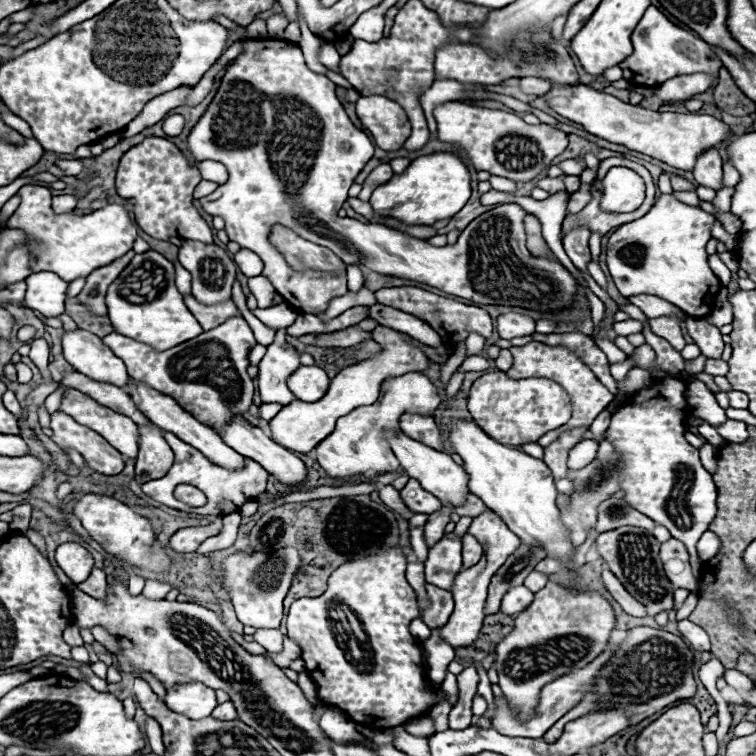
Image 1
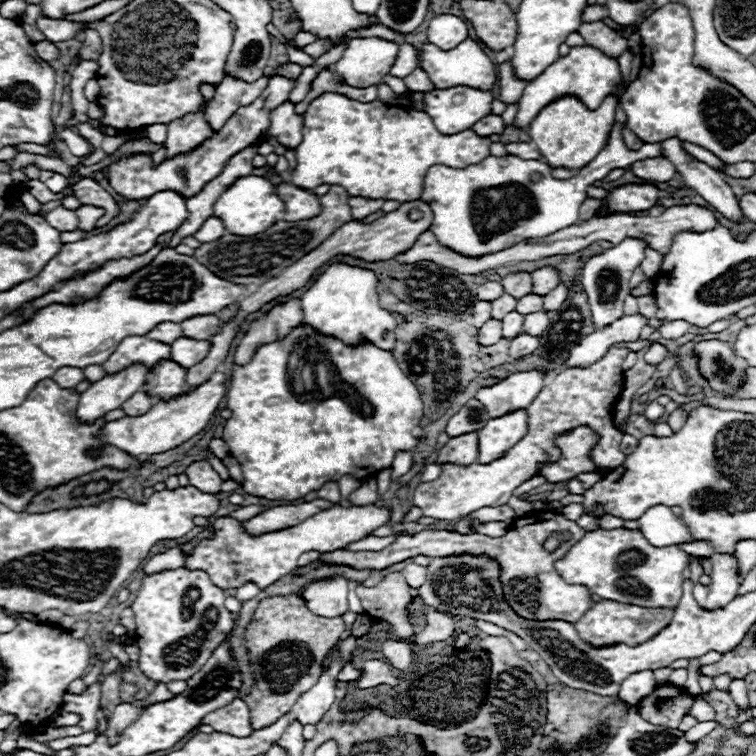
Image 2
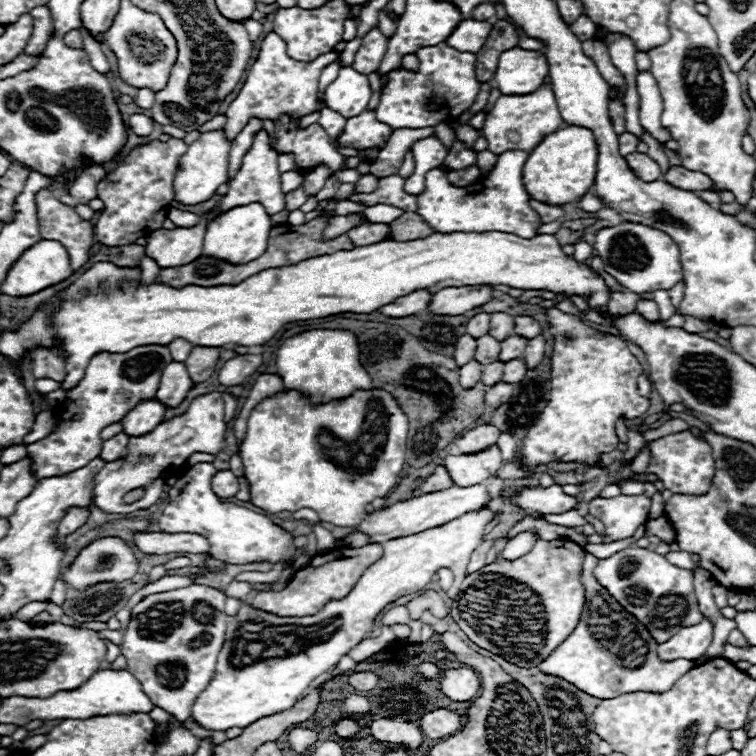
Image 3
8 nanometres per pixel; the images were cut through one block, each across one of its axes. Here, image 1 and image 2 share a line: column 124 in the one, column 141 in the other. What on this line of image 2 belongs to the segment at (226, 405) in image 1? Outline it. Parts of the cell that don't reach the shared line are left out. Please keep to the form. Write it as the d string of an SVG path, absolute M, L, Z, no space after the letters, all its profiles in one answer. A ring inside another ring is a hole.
M134 336L124 338L124 342L120 342L112 358L108 358L102 368L106 374L116 374L132 364L144 364L146 368L152 368L166 358L170 358L170 346L164 346L164 342L156 342L146 336Z

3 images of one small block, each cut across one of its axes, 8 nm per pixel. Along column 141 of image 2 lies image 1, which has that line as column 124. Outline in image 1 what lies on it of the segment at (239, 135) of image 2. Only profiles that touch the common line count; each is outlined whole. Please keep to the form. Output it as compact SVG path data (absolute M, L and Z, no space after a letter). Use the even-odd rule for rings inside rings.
M148 136L140 144L132 146L120 160L116 174L116 190L122 198L134 198L134 214L138 226L156 240L186 238L196 242L214 242L210 226L198 214L192 204L192 192L200 182L200 172L196 162L190 164L188 158L166 138Z

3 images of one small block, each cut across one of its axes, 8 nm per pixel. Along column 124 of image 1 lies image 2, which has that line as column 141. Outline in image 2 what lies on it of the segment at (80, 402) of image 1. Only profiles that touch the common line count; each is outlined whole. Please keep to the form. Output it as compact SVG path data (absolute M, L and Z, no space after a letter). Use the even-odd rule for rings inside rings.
M216 372L204 386L200 386L194 392L188 394L180 394L170 402L158 402L150 408L150 412L136 416L136 418L120 418L114 422L108 422L102 428L100 438L106 444L112 444L120 450L124 450L126 454L134 456L134 458L142 458L142 456L152 456L152 454L160 454L166 450L172 450L176 446L180 446L182 442L186 442L188 438L192 438L194 434L198 434L210 420L210 416L216 412L216 408L220 406L222 398L226 396L226 376L222 372Z

